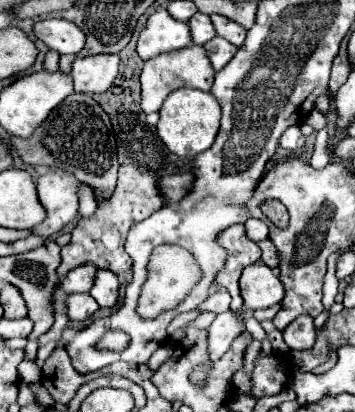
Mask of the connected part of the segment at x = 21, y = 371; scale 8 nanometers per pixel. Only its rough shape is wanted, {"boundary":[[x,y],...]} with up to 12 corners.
{"boundary":[[23,360],[17,367],[21,382],[42,379],[42,370],[34,360]]}

